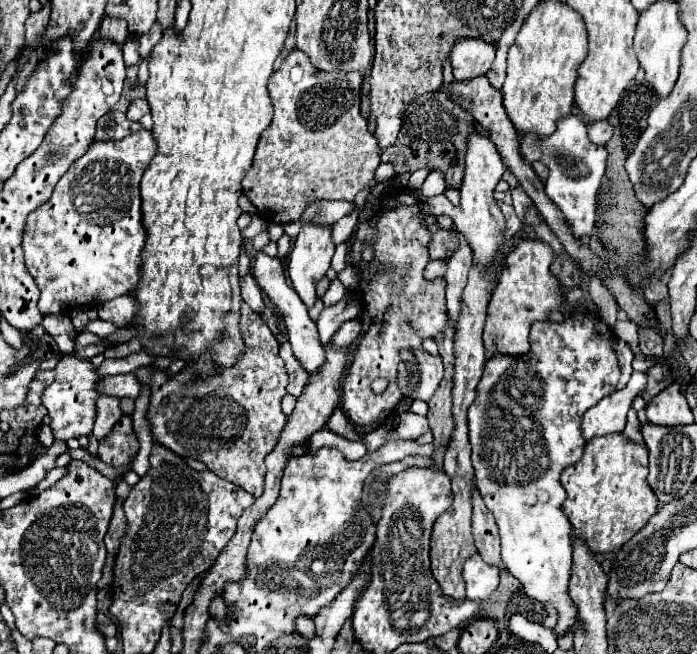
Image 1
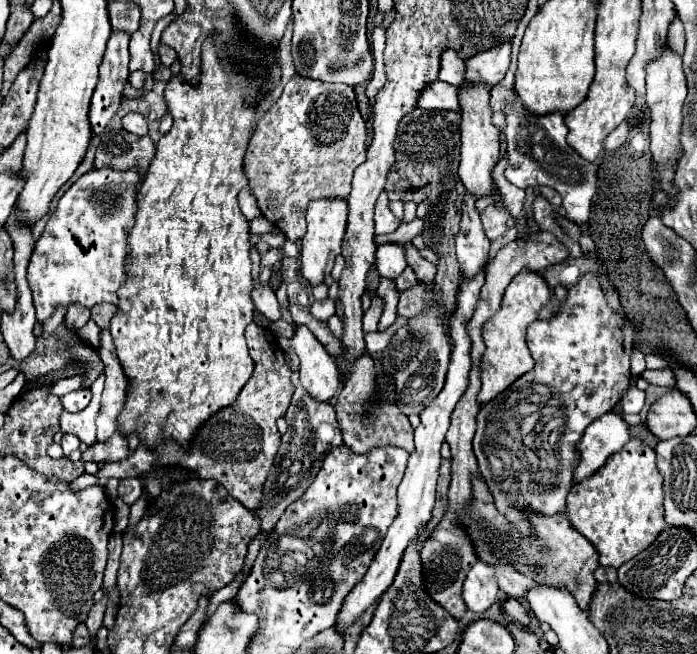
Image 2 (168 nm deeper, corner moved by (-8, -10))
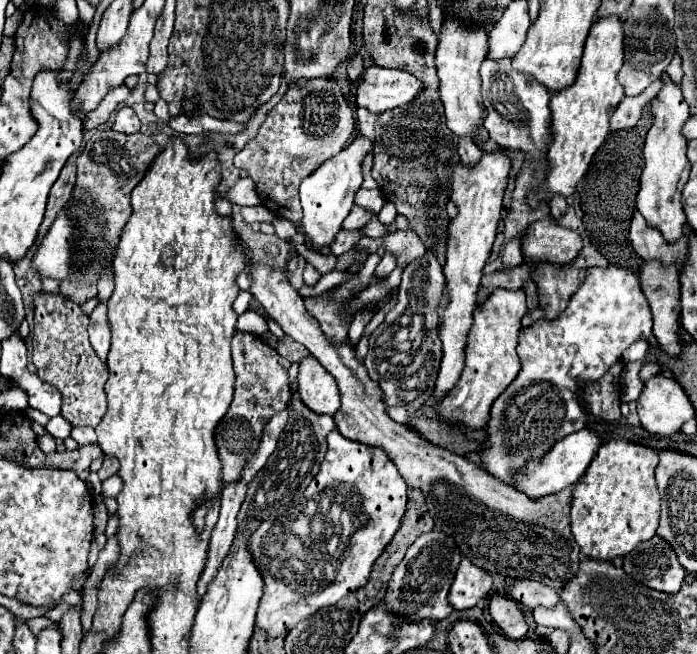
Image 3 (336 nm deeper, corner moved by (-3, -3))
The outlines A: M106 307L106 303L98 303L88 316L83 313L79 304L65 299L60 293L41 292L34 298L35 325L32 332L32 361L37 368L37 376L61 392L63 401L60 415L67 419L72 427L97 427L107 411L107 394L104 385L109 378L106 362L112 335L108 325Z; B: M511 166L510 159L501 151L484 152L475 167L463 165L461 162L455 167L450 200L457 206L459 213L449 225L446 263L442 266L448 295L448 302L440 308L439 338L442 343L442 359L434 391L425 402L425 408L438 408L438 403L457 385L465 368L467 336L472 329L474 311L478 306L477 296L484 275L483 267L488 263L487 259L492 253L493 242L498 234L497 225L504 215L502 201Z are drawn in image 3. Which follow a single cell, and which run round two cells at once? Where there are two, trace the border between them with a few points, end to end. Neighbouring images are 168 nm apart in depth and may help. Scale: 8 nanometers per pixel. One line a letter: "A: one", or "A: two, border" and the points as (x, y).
A: two, border (89, 316), (87, 336), (90, 346), (98, 358), (105, 363)
B: one

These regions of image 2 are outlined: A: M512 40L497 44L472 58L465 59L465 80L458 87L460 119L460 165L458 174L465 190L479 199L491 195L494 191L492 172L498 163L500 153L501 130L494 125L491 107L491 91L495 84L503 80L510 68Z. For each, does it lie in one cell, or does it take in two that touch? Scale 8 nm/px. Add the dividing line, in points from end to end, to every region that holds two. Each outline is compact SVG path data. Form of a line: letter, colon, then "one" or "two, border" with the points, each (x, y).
A: two, border (465, 79), (470, 82), (487, 82), (492, 87)

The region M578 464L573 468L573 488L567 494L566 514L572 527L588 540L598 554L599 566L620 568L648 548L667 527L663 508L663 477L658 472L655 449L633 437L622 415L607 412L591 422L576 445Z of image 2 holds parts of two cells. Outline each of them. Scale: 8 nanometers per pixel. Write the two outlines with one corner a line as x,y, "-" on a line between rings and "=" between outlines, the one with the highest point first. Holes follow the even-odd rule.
607,412
591,422
576,445
578,464
573,468
573,485
596,473
631,438
629,424
622,415
=
631,436
620,451
606,460
602,468
582,483
573,485
567,494
565,511
572,527
596,548
599,566
617,569
648,548
667,527
663,499
663,477
657,469
655,449
646,445
642,439

